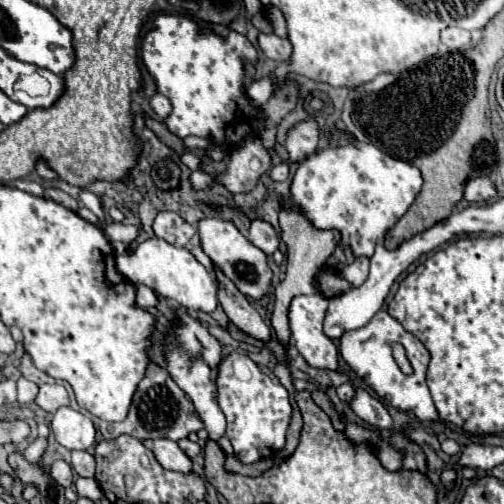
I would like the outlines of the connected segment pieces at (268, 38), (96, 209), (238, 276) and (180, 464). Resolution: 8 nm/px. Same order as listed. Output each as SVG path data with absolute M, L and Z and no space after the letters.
M261 33L259 35L259 47L263 49L263 53L269 59L273 59L277 63L283 63L283 61L291 59L291 43L289 43L289 39L281 39L281 37L273 35L273 33L269 33L269 35Z
M81 191L81 193L79 193L79 201L81 201L89 211L93 211L93 213L99 217L99 225L105 227L105 221L103 221L103 209L101 209L99 197L93 195L91 191Z
M207 217L199 221L199 235L201 235L203 251L211 257L215 265L221 267L221 271L235 283L235 287L243 295L255 301L267 295L273 279L273 271L267 263L267 255L259 247L255 247L247 237L243 237L231 221L225 221L221 217Z
M145 439L143 441L157 457L157 461L171 471L189 473L191 471L191 459L179 449L179 445L171 439Z

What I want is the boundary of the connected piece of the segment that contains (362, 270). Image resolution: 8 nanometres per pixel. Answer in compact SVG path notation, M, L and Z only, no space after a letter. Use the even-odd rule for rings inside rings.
M359 257L353 263L349 263L343 271L341 271L343 279L351 283L351 287L359 287L367 275L369 275L369 259L367 257Z

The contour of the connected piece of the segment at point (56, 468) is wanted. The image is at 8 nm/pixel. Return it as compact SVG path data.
M55 461L55 463L51 465L51 477L53 477L59 485L63 485L63 487L71 487L71 483L73 483L73 469L71 469L71 465L65 463L65 461Z

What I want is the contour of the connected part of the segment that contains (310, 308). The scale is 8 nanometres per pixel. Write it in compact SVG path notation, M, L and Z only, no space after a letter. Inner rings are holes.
M313 293L313 295L297 295L291 301L289 307L289 323L291 323L291 341L293 345L299 349L299 353L303 355L303 359L315 367L315 369L329 369L329 371L341 371L339 367L339 351L333 345L333 341L323 335L323 319L327 313L327 303L329 299L321 293Z

